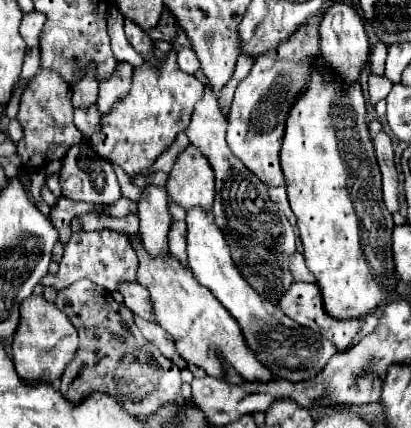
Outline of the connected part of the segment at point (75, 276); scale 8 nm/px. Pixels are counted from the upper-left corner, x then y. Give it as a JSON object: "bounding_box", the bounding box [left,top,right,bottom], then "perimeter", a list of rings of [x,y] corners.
{"bounding_box":[40,229,138,293],"perimeter":[[[102,229],[102,231],[78,231],[72,233],[70,241],[64,245],[64,255],[60,261],[60,269],[54,275],[44,275],[40,281],[42,287],[54,287],[56,291],[68,287],[70,283],[78,281],[80,277],[86,277],[94,281],[96,285],[104,287],[106,291],[114,293],[118,291],[120,283],[138,283],[136,279],[138,271],[138,255],[130,243],[130,237],[124,233],[116,233],[112,229]]]}

